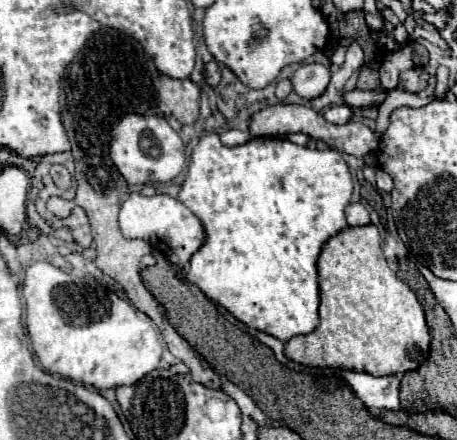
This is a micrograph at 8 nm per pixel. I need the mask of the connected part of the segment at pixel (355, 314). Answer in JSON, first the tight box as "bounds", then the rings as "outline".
{"bounds":[284,224,430,374],"outline":[[[374,224],[348,226],[326,240],[318,256],[320,324],[314,332],[294,336],[284,344],[284,354],[316,368],[368,370],[370,374],[404,374],[416,370],[430,348],[424,310],[394,270],[388,268]]]}

